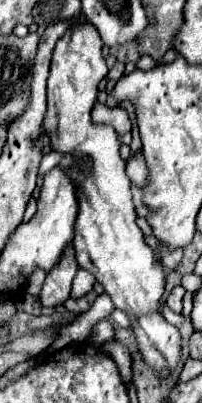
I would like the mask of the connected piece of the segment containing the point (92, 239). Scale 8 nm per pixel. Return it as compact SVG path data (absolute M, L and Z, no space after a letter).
M77 20L61 40L57 40L57 46L53 50L51 58L51 72L47 80L47 116L43 122L43 128L53 136L51 148L59 150L61 154L73 152L75 160L81 156L89 156L93 160L93 172L91 174L81 174L81 180L77 180L77 194L81 200L79 206L79 216L77 216L77 228L75 228L75 254L77 254L77 264L85 270L89 270L95 280L103 286L105 294L109 294L113 306L117 310L123 310L129 320L131 320L131 330L135 332L139 352L143 362L155 372L157 378L167 380L173 374L181 372L183 364L183 342L181 334L175 326L171 326L163 314L161 314L161 296L165 292L165 268L157 260L155 250L145 244L143 232L137 226L137 212L131 200L131 184L125 174L125 162L119 156L119 136L111 126L95 126L91 122L91 108L97 100L97 86L109 72L105 66L105 58L101 54L101 38L97 36L97 28L89 20Z

